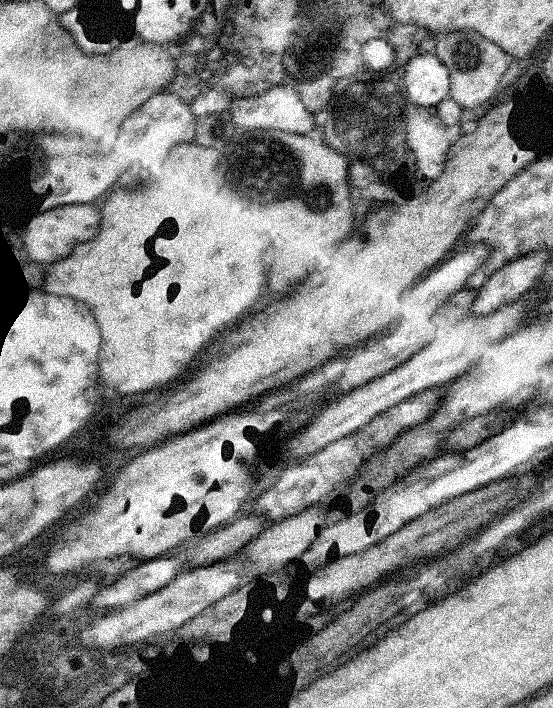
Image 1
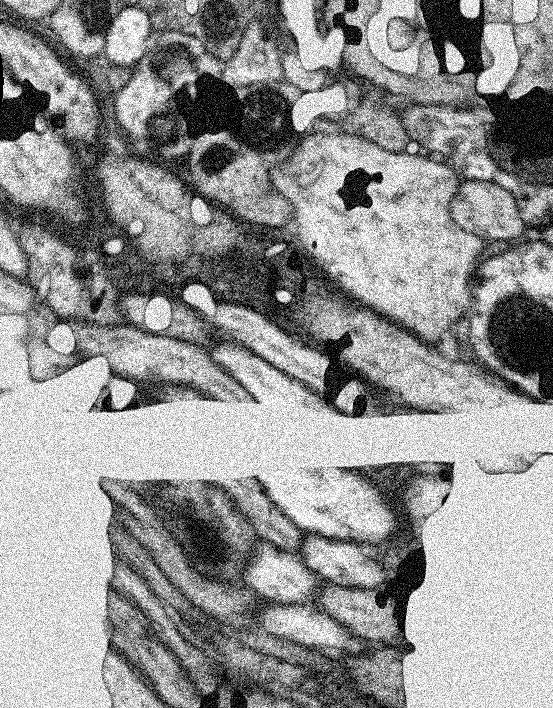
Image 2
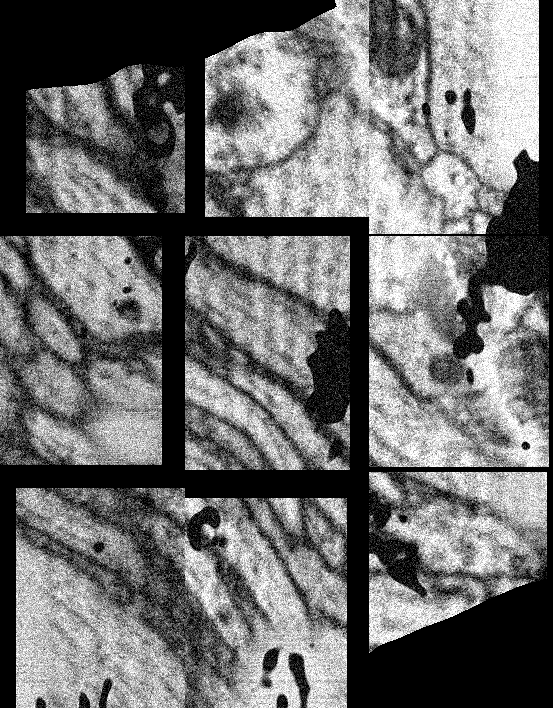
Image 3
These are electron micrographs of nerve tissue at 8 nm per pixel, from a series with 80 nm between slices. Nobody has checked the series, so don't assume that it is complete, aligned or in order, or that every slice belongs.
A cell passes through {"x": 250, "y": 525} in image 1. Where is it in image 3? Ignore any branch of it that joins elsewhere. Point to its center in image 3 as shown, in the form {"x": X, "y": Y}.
{"x": 48, "y": 324}

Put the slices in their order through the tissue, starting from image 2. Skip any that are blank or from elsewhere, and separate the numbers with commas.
2, 3, 1

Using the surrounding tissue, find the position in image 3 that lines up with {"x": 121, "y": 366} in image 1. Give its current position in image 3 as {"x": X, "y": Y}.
{"x": 261, "y": 192}

